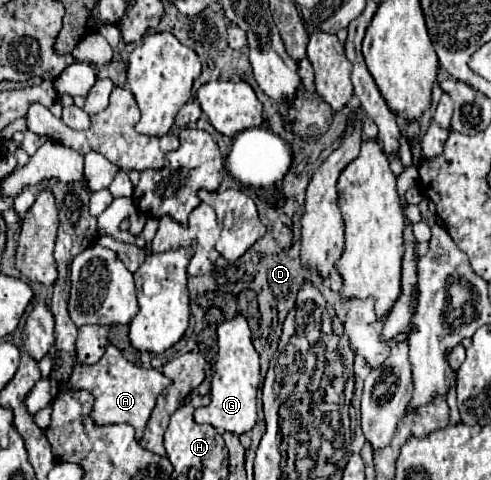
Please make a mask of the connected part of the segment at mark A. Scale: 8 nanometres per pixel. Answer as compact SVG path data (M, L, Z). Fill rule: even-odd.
M107 345L105 355L95 365L75 365L71 379L71 389L87 389L95 397L95 405L91 411L91 419L97 425L111 425L111 423L129 423L135 427L137 439L143 437L143 429L147 419L155 407L157 397L169 385L169 379L157 369L143 369L127 361L121 351L113 345Z

